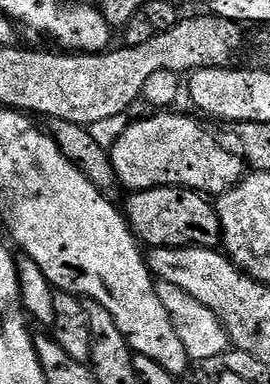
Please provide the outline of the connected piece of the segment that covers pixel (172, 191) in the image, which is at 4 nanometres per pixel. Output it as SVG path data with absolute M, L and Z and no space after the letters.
M159 186L127 195L126 217L132 233L145 247L197 246L216 248L222 242L222 215L205 195L181 186Z

